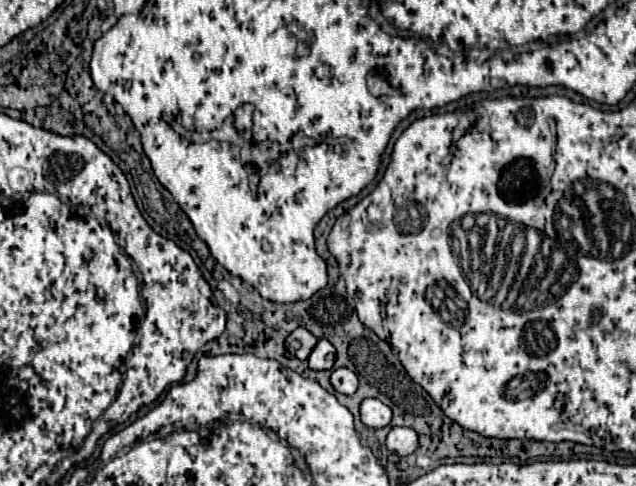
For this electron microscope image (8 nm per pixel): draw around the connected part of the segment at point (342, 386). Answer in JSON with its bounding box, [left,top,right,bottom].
[330,369,358,395]

